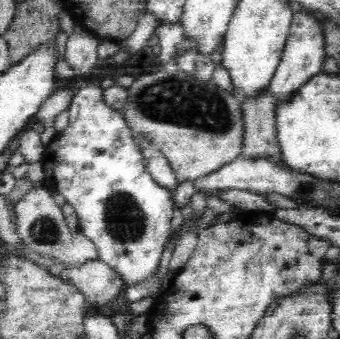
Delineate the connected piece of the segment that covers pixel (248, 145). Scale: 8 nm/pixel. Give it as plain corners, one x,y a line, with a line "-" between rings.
265,91
259,99
245,99
241,106
245,133
240,157
270,159
274,165
278,165
278,169
288,169
276,136
275,105
270,93

